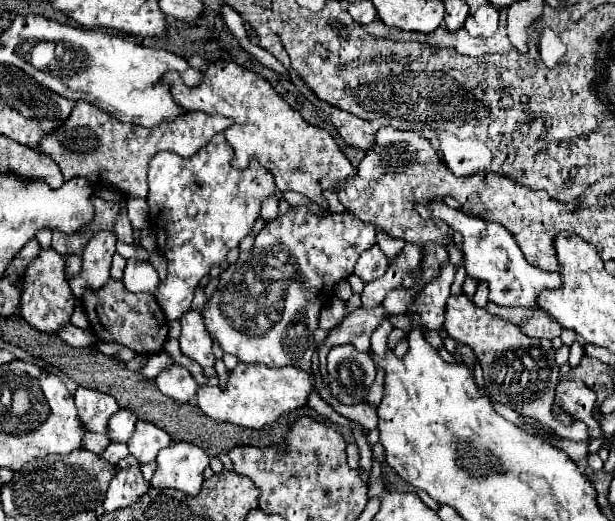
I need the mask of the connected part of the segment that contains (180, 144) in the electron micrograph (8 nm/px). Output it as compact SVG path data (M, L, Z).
M77 101L71 117L59 125L59 129L43 135L39 149L55 159L65 181L71 177L85 177L91 183L107 183L125 193L125 197L147 197L147 163L159 151L179 153L181 157L191 157L203 145L211 141L215 133L231 127L233 121L219 115L205 115L199 111L187 111L175 121L155 125L151 129L127 125L115 121L115 117L103 113L91 103Z

